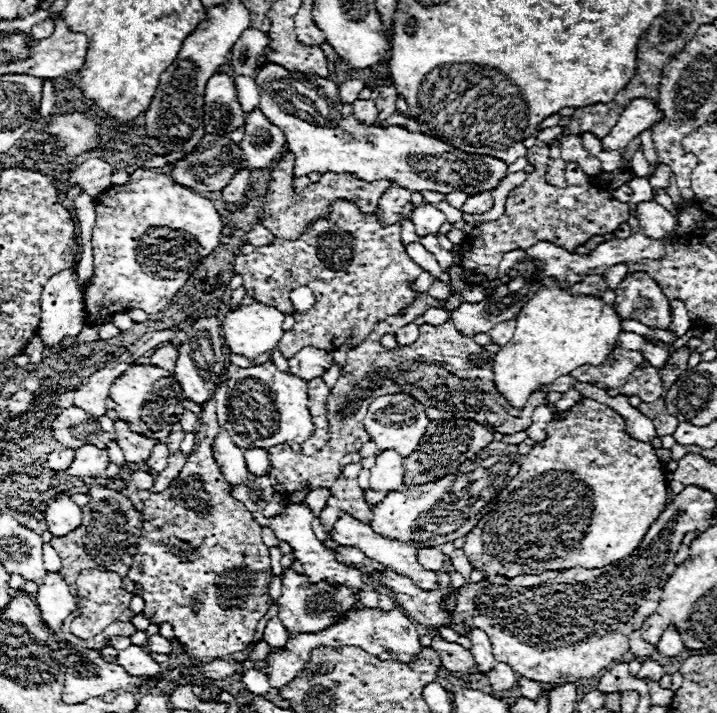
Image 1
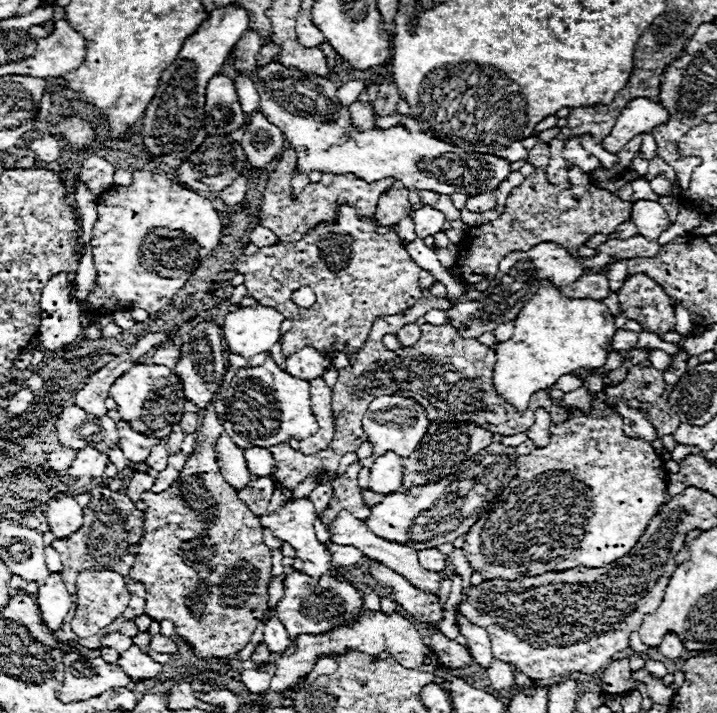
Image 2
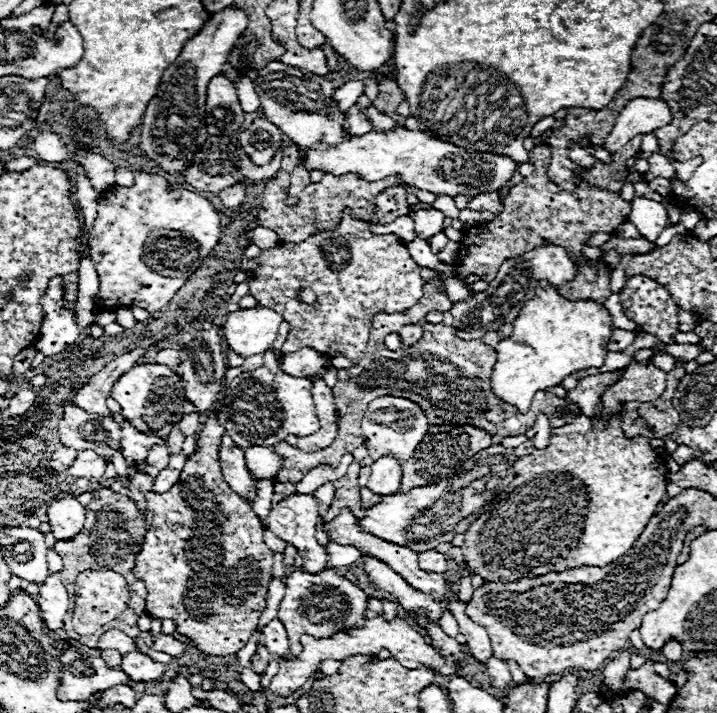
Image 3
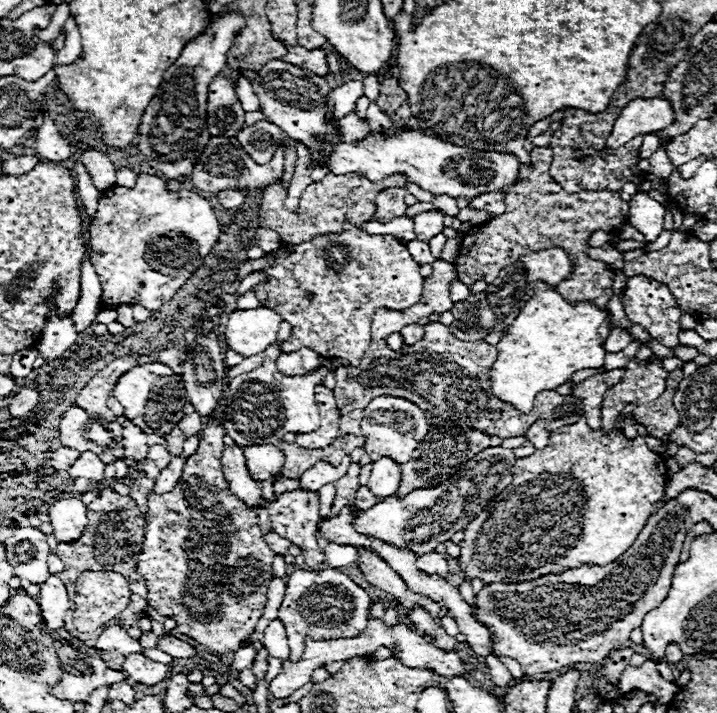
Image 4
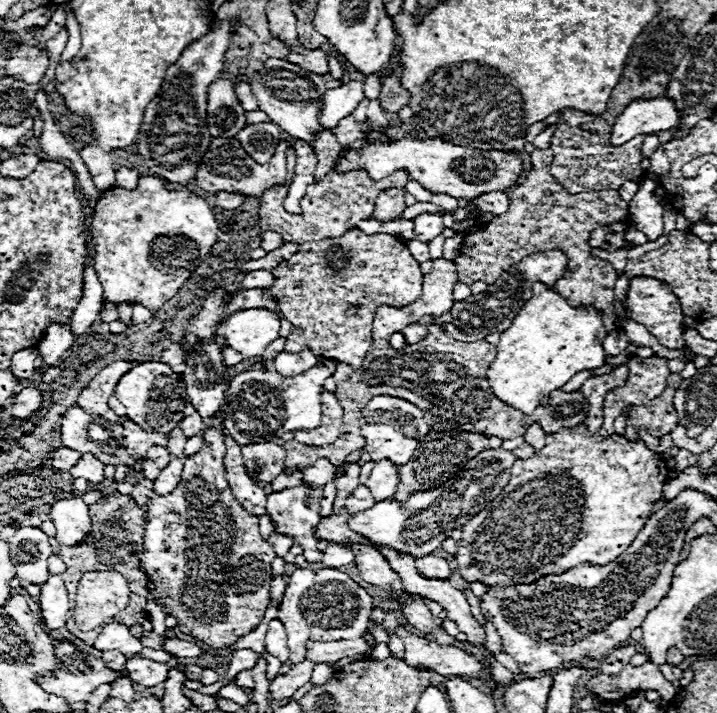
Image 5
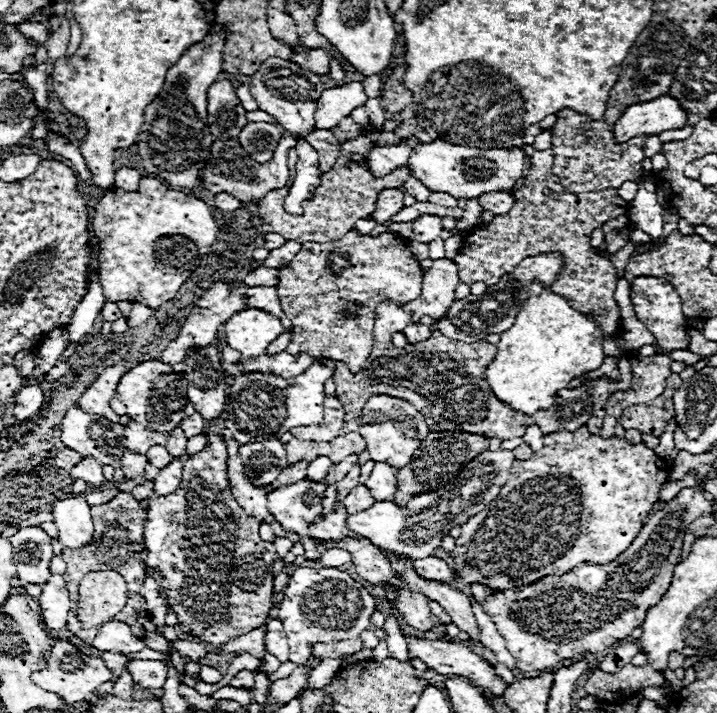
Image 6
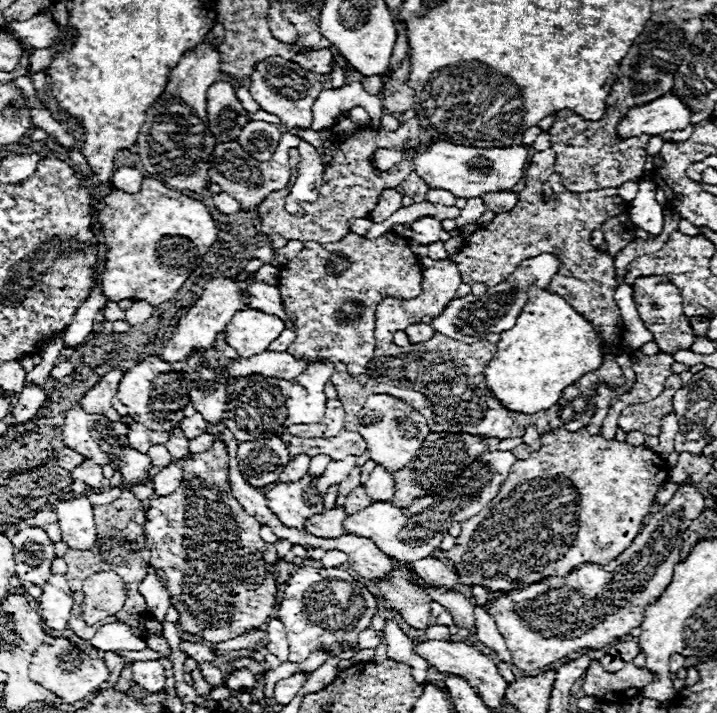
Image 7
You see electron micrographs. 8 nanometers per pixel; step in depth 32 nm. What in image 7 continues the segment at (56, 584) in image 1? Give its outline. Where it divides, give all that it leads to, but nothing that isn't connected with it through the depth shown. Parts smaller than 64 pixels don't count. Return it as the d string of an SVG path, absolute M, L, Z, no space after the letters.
M60 574L50 576L50 580L42 586L42 596L38 598L38 602L40 602L42 620L48 628L64 630L68 626L74 600L64 576Z

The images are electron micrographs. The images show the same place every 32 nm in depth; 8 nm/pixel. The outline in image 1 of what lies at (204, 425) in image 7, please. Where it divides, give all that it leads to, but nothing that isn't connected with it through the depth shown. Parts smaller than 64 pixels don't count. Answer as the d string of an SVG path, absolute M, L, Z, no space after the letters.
M184 410L182 418L180 418L180 426L182 426L184 432L194 432L196 426L198 426L198 416L190 410Z

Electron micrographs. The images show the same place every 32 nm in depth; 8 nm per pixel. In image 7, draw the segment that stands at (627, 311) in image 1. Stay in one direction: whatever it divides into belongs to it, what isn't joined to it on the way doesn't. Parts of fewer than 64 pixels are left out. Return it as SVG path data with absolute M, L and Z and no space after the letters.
M648 276L648 278L636 278L636 282L632 284L632 290L634 290L632 298L636 302L638 316L644 322L644 326L654 334L660 350L666 354L672 354L676 350L690 350L694 340L692 326L688 322L688 316L682 312L682 298L676 286L672 286L664 278Z

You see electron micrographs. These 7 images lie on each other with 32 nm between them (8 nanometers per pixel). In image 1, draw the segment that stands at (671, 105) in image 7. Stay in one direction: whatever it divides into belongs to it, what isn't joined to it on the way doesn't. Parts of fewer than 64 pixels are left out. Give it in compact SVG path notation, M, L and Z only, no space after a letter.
M632 100L624 112L618 124L610 130L608 136L602 138L604 150L618 150L624 148L630 140L634 140L642 130L650 128L654 122L658 122L662 112L656 108L656 104L650 104L648 100Z

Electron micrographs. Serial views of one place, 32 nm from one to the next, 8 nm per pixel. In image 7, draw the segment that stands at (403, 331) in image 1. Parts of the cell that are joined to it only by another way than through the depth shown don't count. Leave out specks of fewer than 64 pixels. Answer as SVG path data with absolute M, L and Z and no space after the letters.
M416 324L416 326L408 326L408 330L404 330L406 334L408 334L408 340L410 340L410 344L416 344L416 342L424 342L424 340L428 340L428 338L432 338L432 334L434 334L434 330L432 330L432 326L428 326L428 324Z

